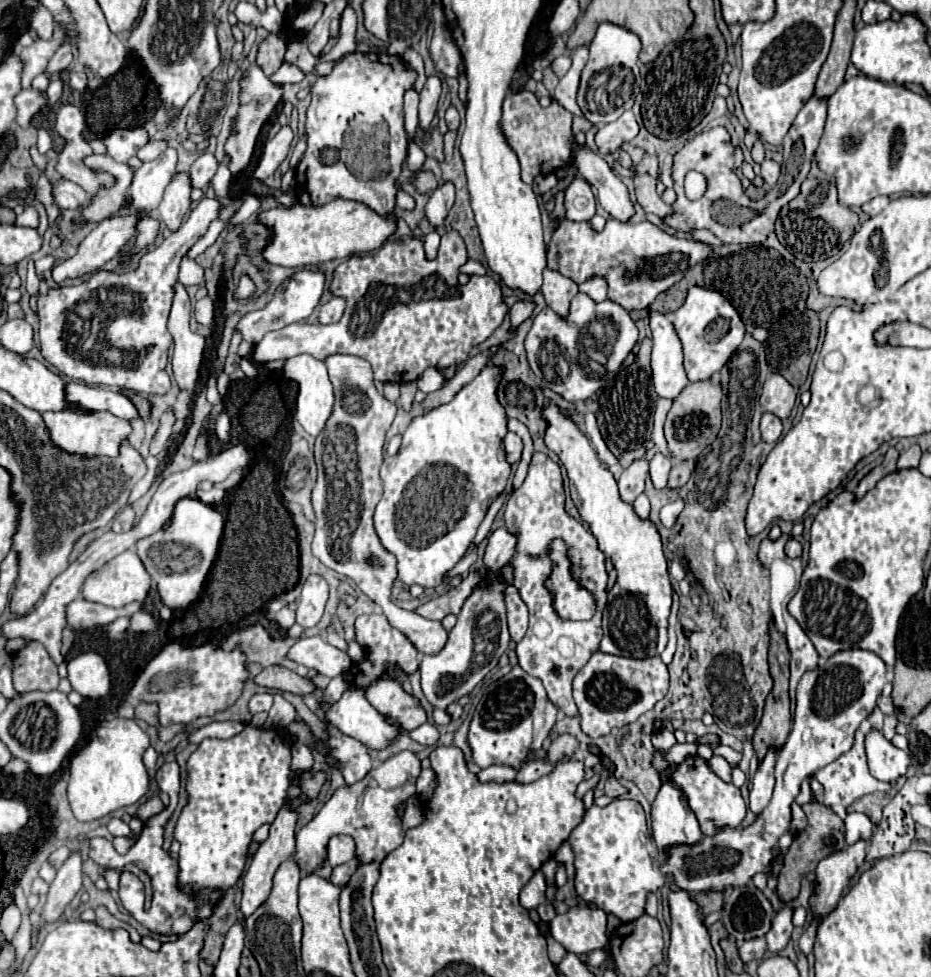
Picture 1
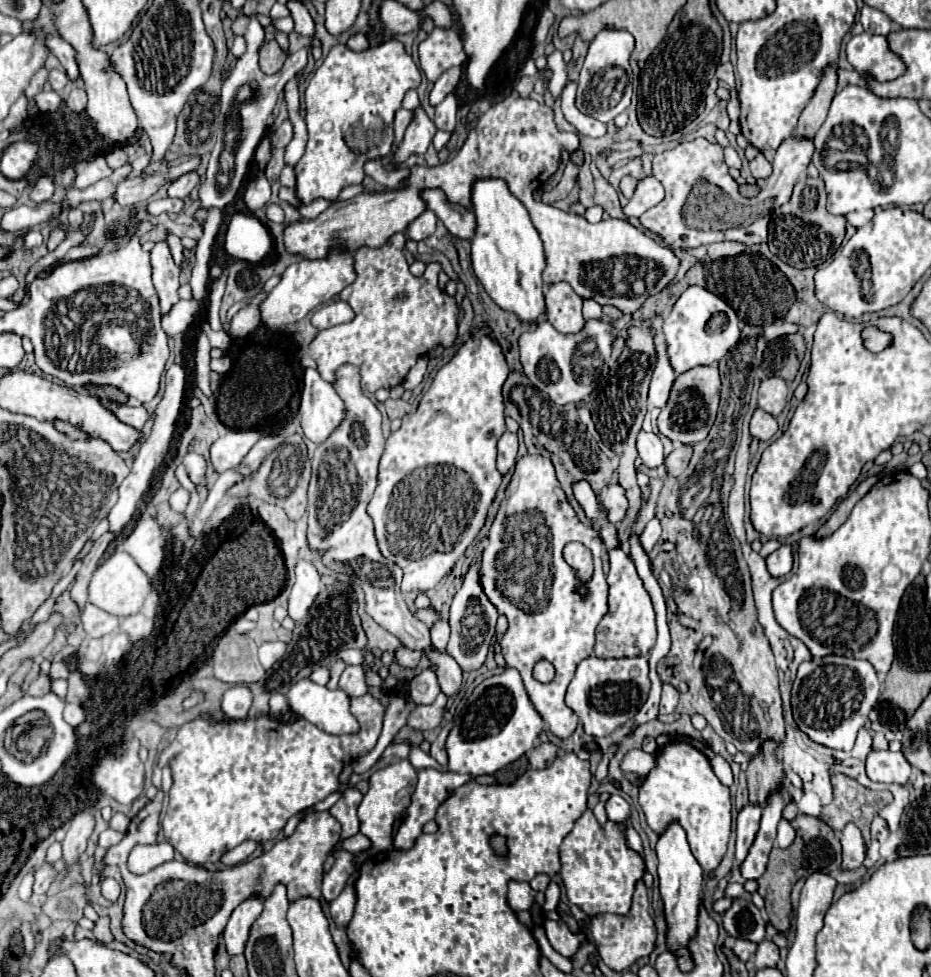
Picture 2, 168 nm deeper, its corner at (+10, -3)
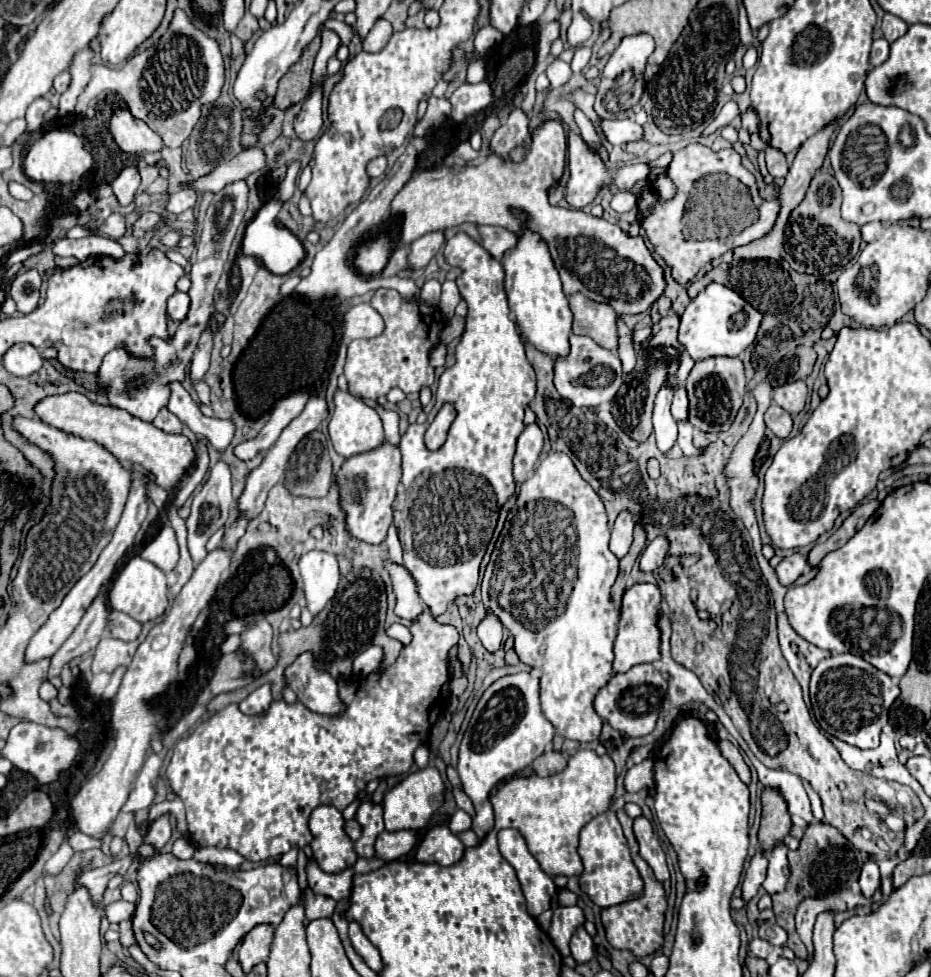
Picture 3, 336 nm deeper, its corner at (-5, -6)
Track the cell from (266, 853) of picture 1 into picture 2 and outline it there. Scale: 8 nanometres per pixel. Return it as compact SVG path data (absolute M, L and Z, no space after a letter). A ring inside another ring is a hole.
M257 897L247 899L233 911L233 915L225 927L225 933L223 933L225 949L229 955L239 955L245 951L249 929L255 923L255 919L261 915L261 911L263 911L263 901Z

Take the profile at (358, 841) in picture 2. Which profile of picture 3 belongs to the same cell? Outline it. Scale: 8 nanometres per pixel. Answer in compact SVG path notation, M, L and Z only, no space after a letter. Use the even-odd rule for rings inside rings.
M400 830L400 832L384 832L376 838L376 858L384 858L384 862L396 860L408 854L416 846L416 832Z

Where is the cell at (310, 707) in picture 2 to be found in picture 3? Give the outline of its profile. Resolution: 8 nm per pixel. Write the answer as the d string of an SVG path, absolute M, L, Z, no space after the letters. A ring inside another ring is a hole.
M302 654L292 666L286 668L288 686L296 692L298 700L312 712L324 716L340 716L346 706L340 702L338 682L328 674L312 666L312 656Z

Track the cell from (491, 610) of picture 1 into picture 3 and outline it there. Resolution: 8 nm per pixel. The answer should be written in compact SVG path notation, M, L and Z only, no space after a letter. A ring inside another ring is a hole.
M486 610L486 616L480 620L476 632L478 632L478 638L480 638L482 646L484 646L488 652L496 652L496 650L502 646L504 626L502 626L502 622L496 618L496 614L492 614L490 610Z

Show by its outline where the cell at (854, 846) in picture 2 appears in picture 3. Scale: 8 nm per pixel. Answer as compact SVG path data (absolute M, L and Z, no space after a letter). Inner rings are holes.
M868 856L868 860L862 866L862 872L860 872L860 888L862 888L862 894L866 898L870 898L876 892L878 886L880 886L878 864L876 864L876 860L872 856Z

